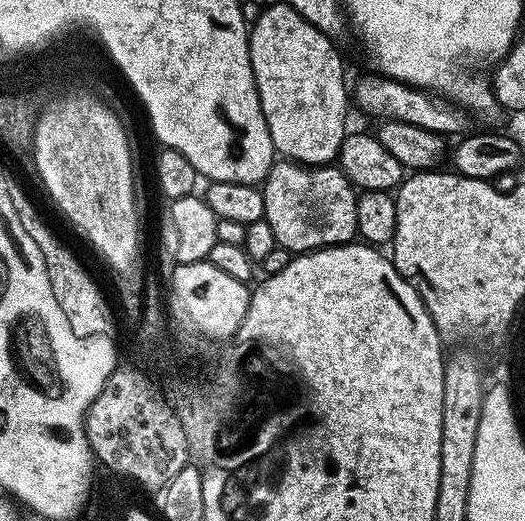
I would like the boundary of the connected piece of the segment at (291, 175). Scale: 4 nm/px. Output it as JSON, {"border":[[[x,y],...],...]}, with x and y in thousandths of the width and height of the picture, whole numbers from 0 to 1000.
{"border":[[[552,305],[520,311],[499,353],[503,422],[522,445],[528,476],[549,486],[610,482],[615,474],[650,474],[680,457],[680,361],[640,317],[581,321]]]}

